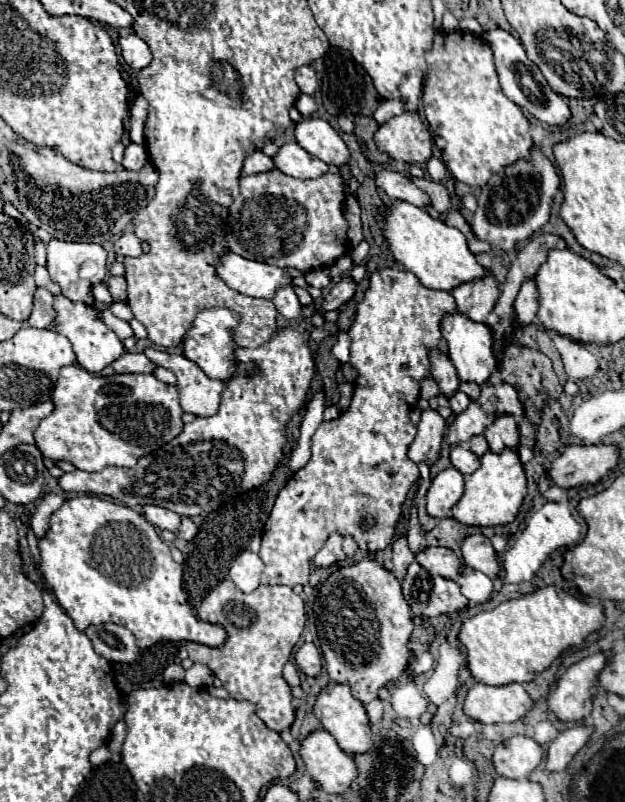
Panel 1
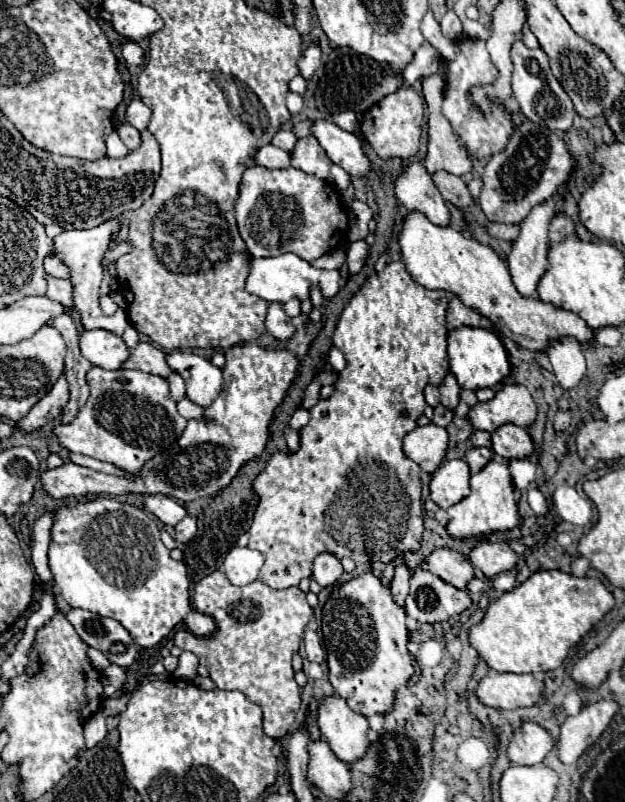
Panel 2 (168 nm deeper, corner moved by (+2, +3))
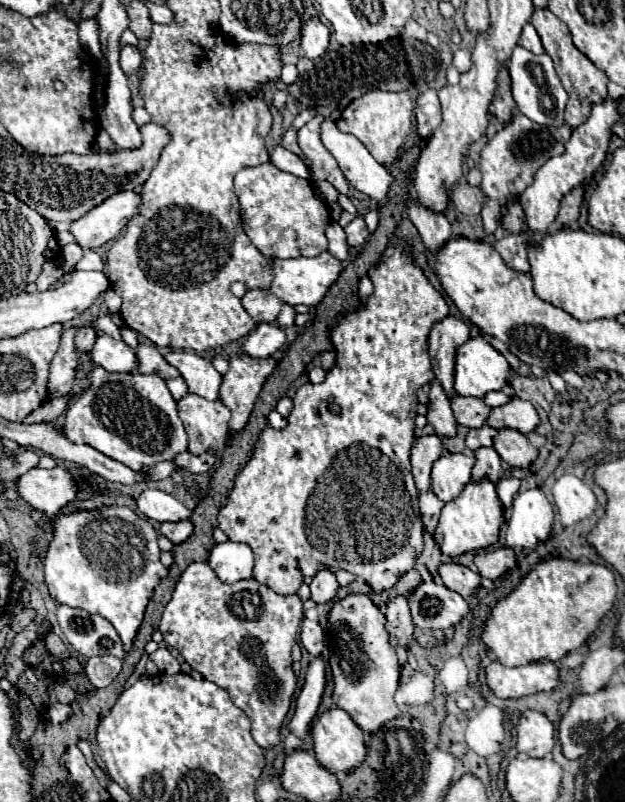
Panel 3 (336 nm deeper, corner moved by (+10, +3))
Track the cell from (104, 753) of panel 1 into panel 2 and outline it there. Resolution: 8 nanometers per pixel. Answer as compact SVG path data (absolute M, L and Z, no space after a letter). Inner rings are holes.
M95 713L95 715L89 717L87 723L85 723L85 741L87 741L87 747L95 747L95 745L101 743L105 737L107 737L105 715L103 715L103 713Z

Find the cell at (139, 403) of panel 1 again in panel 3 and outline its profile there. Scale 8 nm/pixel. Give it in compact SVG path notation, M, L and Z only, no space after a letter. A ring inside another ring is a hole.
M93 367L87 391L67 407L63 429L73 443L87 443L133 471L145 471L187 449L187 433L165 379L139 371L109 373L103 367Z

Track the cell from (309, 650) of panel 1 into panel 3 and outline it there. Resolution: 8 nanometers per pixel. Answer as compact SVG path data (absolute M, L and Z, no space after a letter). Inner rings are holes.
M303 619L303 623L301 623L301 643L311 653L311 657L321 655L325 648L325 630L317 621Z

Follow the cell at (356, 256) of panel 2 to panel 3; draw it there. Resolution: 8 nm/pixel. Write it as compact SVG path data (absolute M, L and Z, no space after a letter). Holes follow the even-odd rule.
M357 215L347 227L345 227L345 233L347 233L347 243L351 247L357 247L357 245L363 245L369 237L369 229L365 225L365 219L363 215Z

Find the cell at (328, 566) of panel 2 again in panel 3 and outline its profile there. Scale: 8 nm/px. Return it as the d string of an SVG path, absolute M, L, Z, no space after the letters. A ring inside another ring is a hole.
M323 569L313 577L309 587L311 587L311 599L315 603L327 603L337 595L339 583L337 583L335 575L329 569Z

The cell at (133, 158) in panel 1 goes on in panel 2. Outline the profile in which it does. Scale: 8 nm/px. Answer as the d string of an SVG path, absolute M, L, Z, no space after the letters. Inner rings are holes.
M123 123L117 127L117 133L121 137L121 141L127 145L129 151L135 151L141 145L141 135L137 129L133 129L129 123Z

